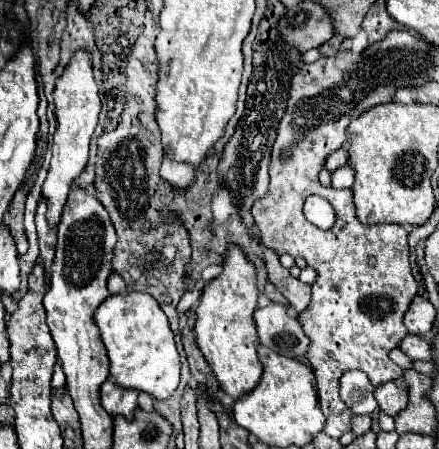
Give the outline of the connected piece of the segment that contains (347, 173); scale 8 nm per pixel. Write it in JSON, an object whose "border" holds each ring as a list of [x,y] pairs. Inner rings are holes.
{"border":[[[350,164],[332,172],[332,188],[338,188],[338,190],[352,188],[352,184],[354,184],[354,170],[350,168]]]}

